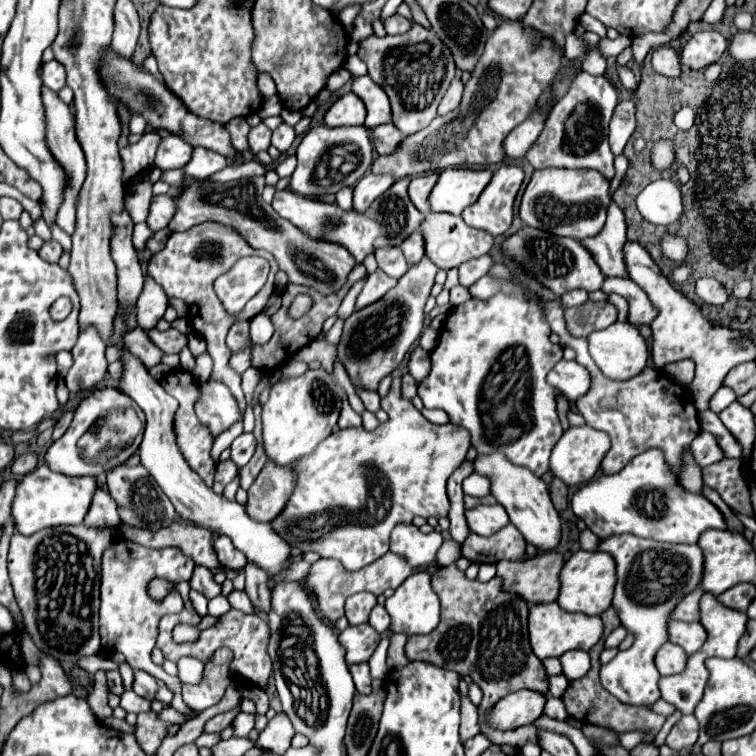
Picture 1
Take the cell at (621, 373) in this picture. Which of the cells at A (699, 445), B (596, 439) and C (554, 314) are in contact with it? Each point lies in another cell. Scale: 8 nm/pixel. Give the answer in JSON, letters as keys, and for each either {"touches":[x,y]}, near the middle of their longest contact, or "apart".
{"A":"apart","B":"apart","C":{"touches":[603,372]}}

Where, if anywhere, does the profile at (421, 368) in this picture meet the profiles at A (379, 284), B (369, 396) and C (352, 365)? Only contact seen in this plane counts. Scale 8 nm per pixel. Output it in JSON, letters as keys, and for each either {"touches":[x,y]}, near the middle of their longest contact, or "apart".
{"A":"apart","B":"apart","C":{"touches":[408,352]}}

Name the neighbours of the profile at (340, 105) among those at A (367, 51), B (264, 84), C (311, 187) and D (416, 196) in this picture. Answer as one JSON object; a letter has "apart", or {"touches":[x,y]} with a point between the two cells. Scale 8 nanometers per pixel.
{"A":"apart","B":"apart","C":{"touches":[343,125]},"D":"apart"}

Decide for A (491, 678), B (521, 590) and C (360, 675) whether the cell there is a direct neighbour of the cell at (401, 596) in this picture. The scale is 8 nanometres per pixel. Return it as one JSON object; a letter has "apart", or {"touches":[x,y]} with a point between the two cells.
{"A":{"touches":[440,614]},"B":"apart","C":"apart"}

